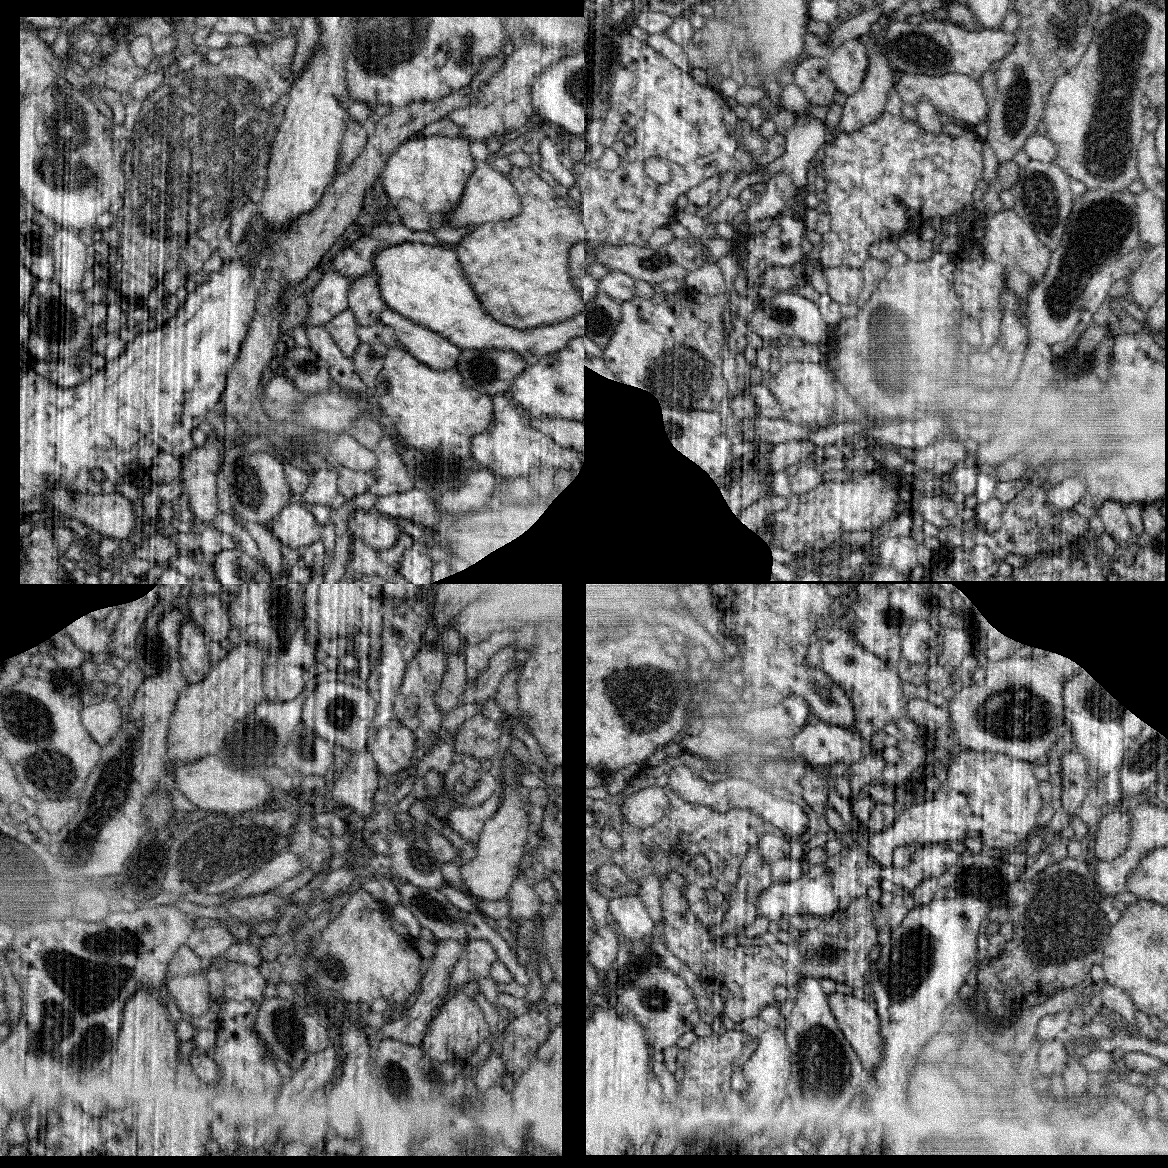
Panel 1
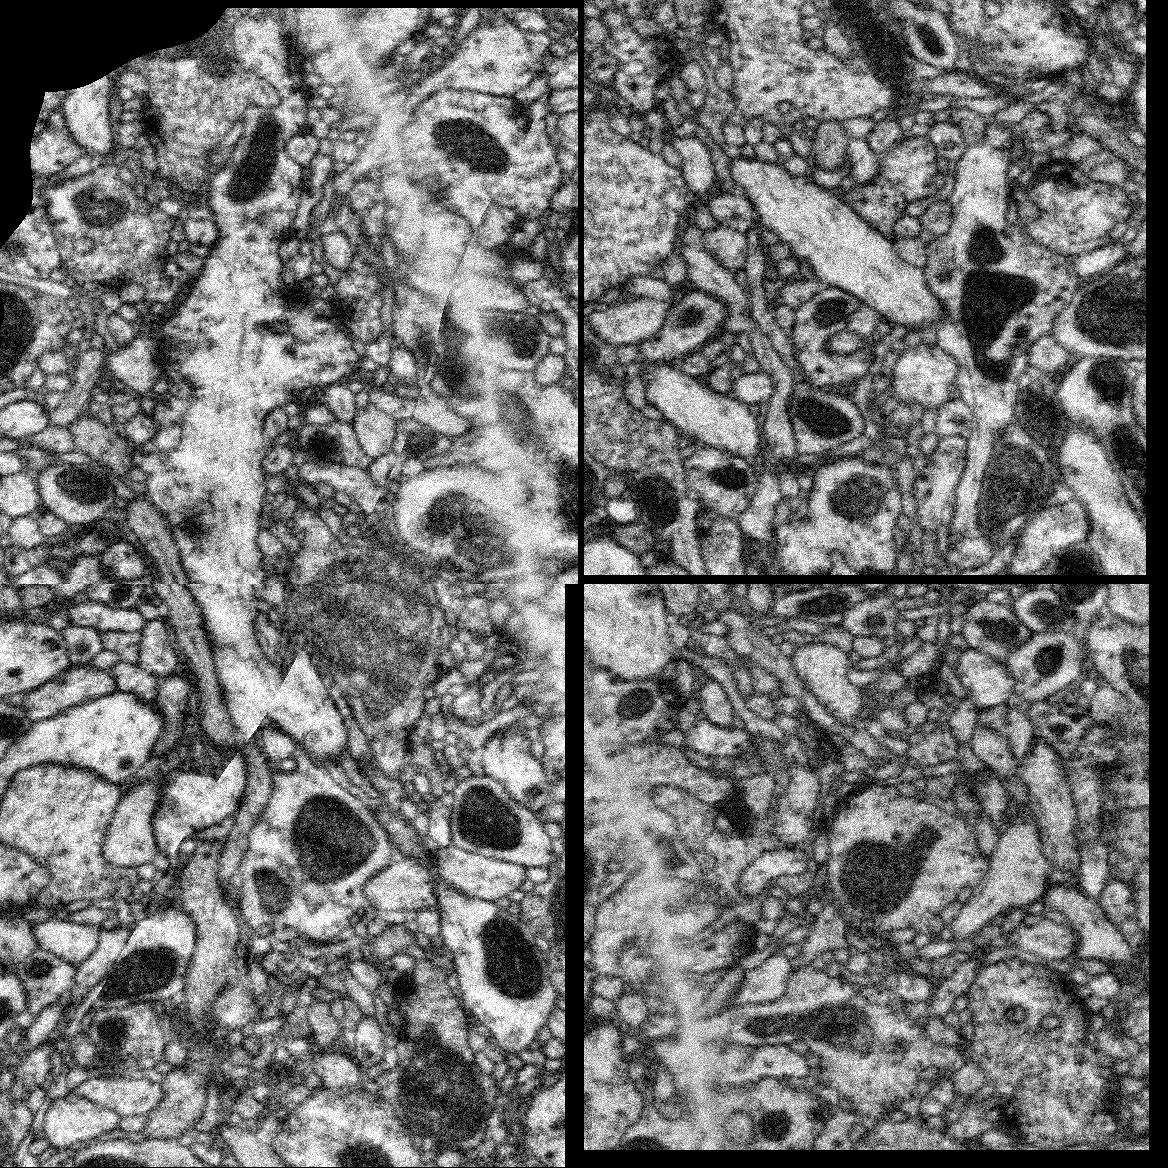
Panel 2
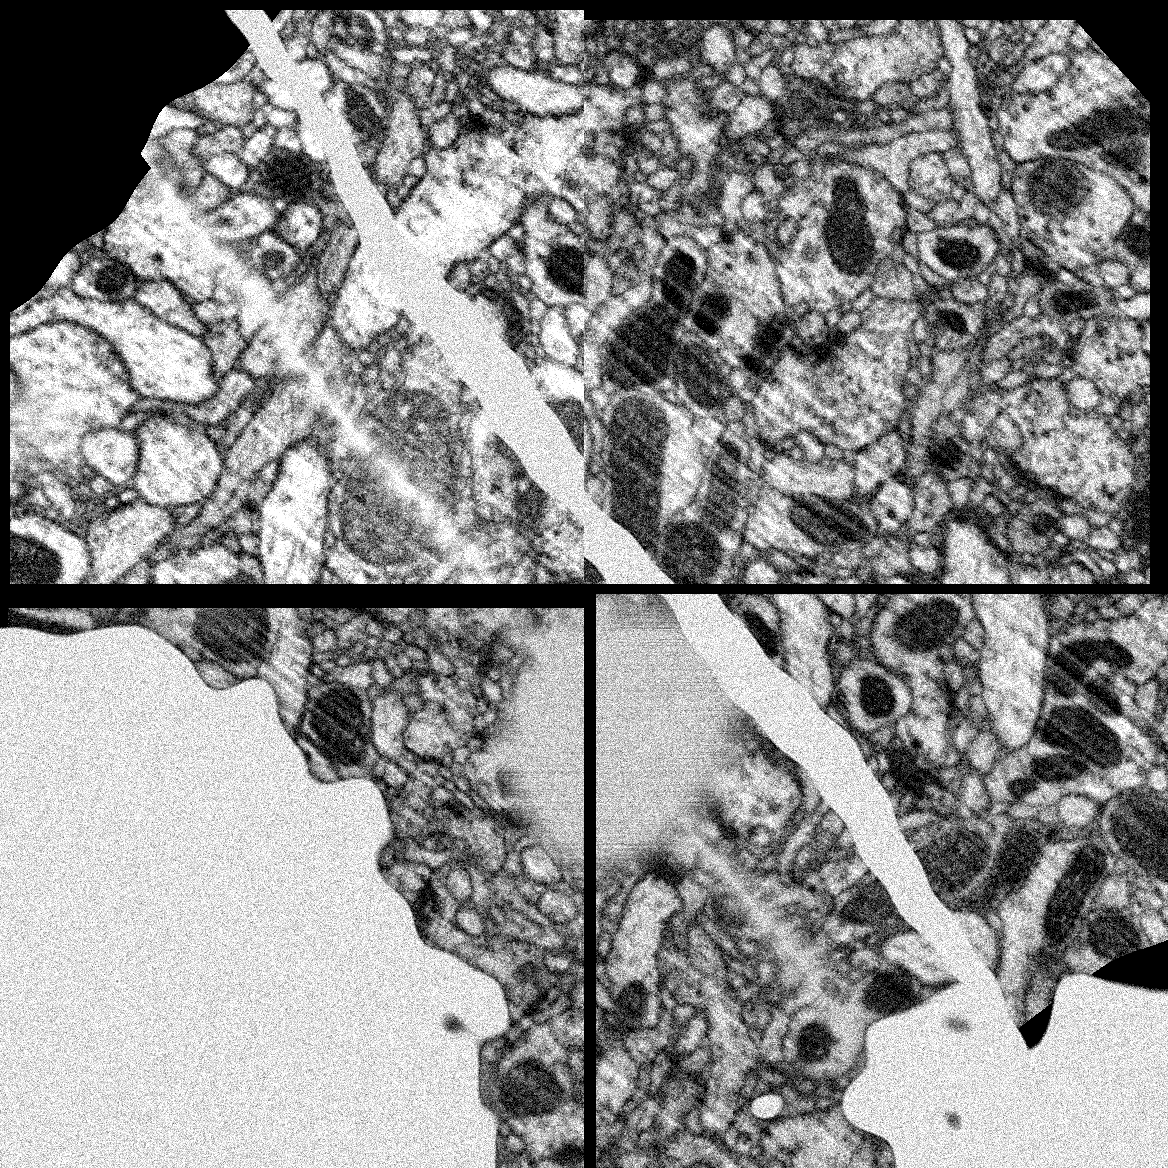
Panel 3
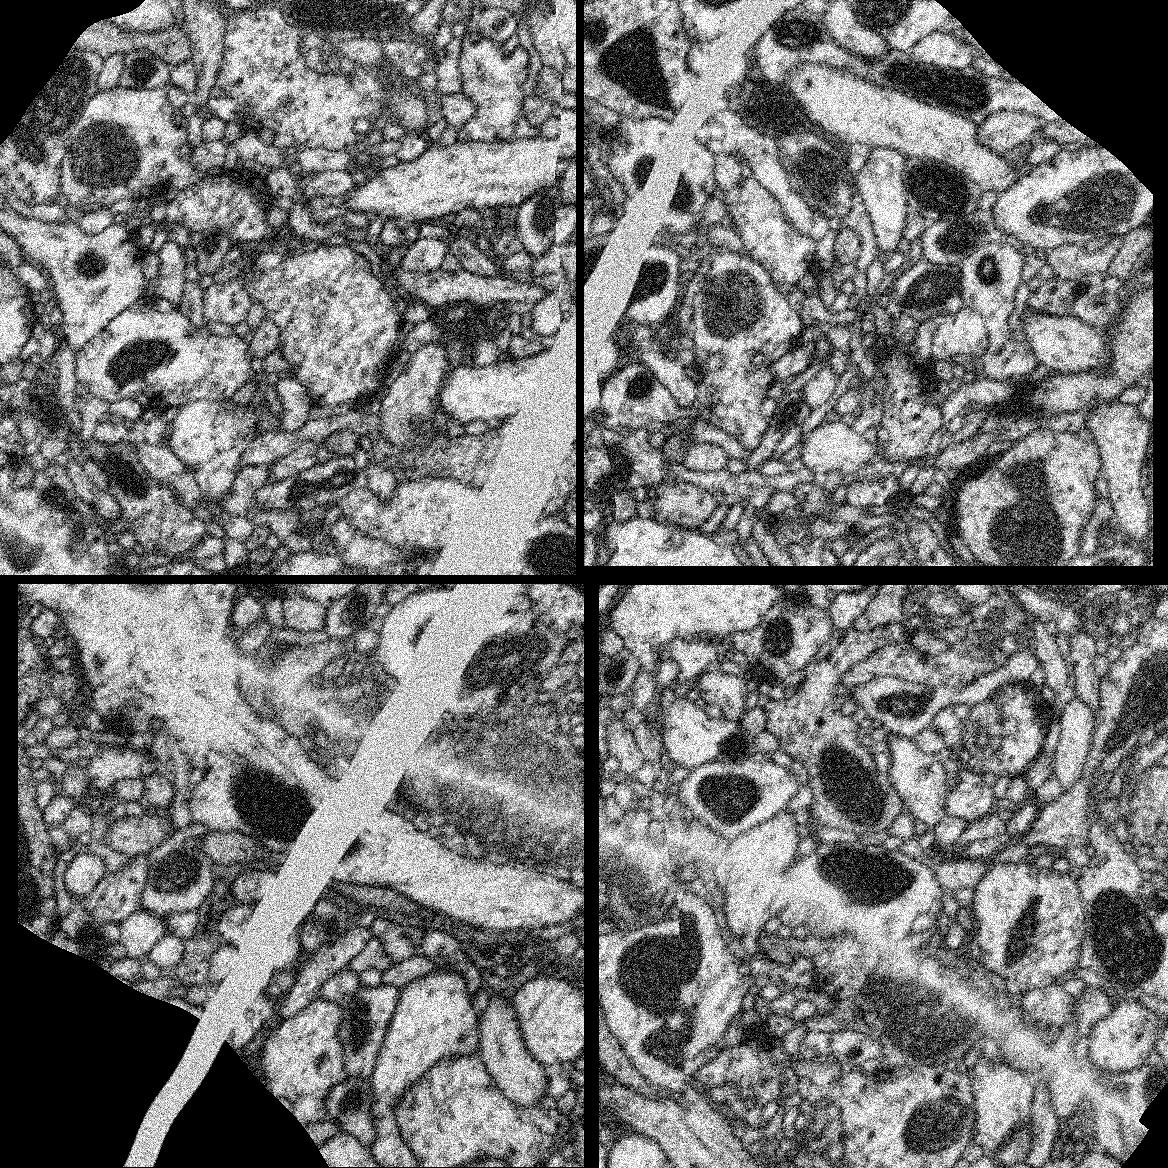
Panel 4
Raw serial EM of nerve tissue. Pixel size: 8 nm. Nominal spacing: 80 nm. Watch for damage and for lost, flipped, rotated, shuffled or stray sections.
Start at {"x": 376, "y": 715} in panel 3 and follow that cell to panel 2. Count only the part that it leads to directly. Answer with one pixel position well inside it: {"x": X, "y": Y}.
{"x": 507, "y": 758}

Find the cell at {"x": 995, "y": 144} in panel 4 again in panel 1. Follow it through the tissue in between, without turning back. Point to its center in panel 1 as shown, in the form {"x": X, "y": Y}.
{"x": 193, "y": 656}

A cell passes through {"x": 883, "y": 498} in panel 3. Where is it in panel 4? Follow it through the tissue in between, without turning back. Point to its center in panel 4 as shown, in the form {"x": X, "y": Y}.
{"x": 425, "y": 256}

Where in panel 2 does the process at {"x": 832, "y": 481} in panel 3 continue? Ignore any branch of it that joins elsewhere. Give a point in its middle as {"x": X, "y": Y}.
{"x": 630, "y": 323}

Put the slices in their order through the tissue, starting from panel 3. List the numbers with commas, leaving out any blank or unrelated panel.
3, 1, 2, 4

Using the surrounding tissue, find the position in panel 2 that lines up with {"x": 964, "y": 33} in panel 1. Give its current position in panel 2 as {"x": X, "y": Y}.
{"x": 676, "y": 361}

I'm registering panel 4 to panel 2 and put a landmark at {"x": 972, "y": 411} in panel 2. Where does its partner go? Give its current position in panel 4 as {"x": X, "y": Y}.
{"x": 730, "y": 158}

